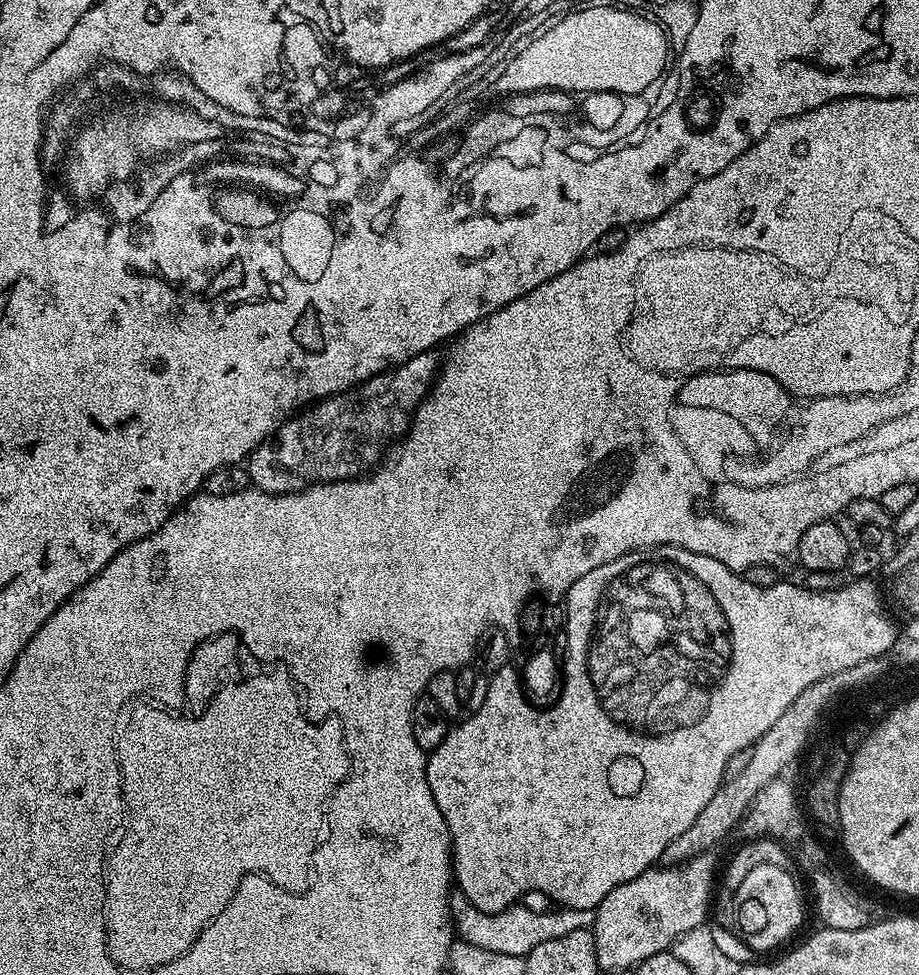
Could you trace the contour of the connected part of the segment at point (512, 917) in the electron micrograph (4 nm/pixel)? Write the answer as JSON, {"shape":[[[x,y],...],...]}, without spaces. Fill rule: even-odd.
{"shape":[[[458,890],[449,895],[448,906],[450,920],[459,939],[497,954],[523,957],[528,956],[530,950],[534,950],[534,946],[542,946],[542,942],[550,942],[550,938],[563,938],[565,934],[574,934],[574,930],[591,929],[596,922],[596,913],[590,908],[578,910],[556,906],[547,912],[535,912],[524,908],[523,903],[520,902],[498,914],[486,914],[475,908]]]}

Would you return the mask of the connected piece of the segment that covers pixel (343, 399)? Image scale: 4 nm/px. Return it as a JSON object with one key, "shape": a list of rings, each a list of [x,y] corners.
{"shape":[[[436,350],[420,352],[405,364],[303,409],[249,454],[246,461],[249,481],[262,492],[287,496],[317,482],[360,478],[375,469],[386,452],[384,440],[391,436],[403,437],[410,423],[396,404],[418,406],[432,391],[442,367],[442,356],[438,353]]]}

